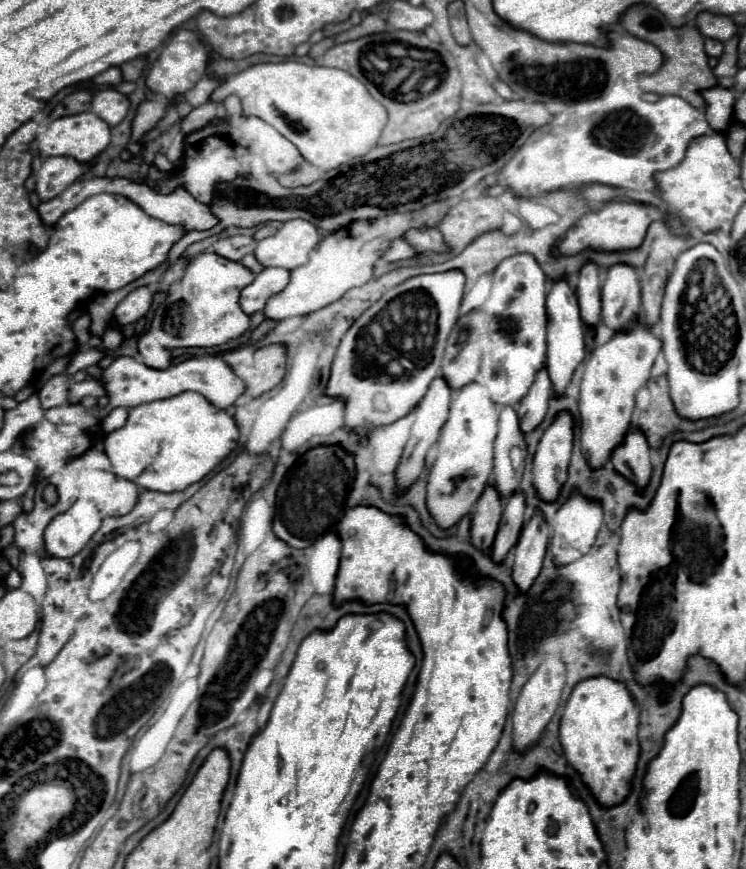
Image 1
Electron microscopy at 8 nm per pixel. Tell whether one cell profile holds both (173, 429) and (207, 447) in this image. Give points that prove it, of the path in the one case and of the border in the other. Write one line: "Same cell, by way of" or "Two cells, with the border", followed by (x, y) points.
Same cell, by way of (189, 439)

